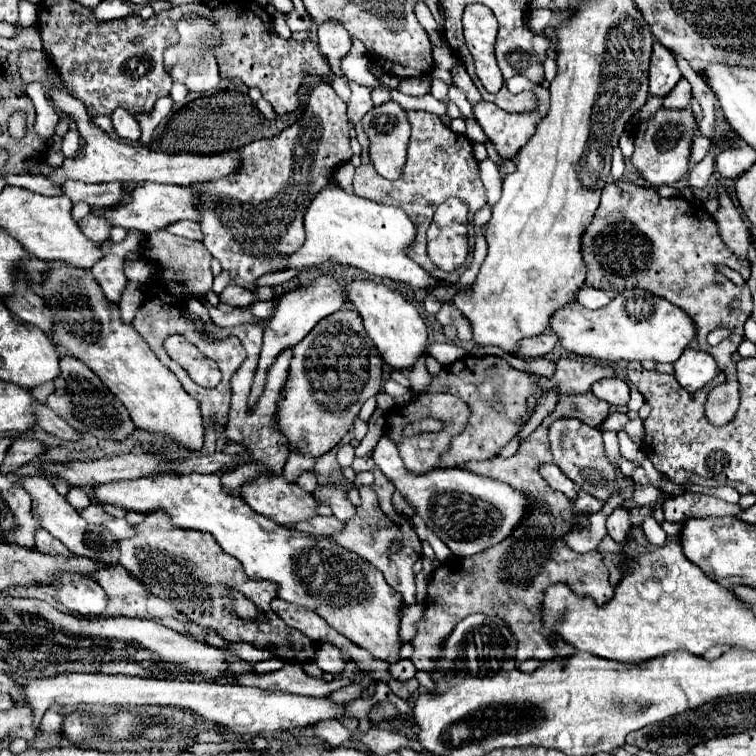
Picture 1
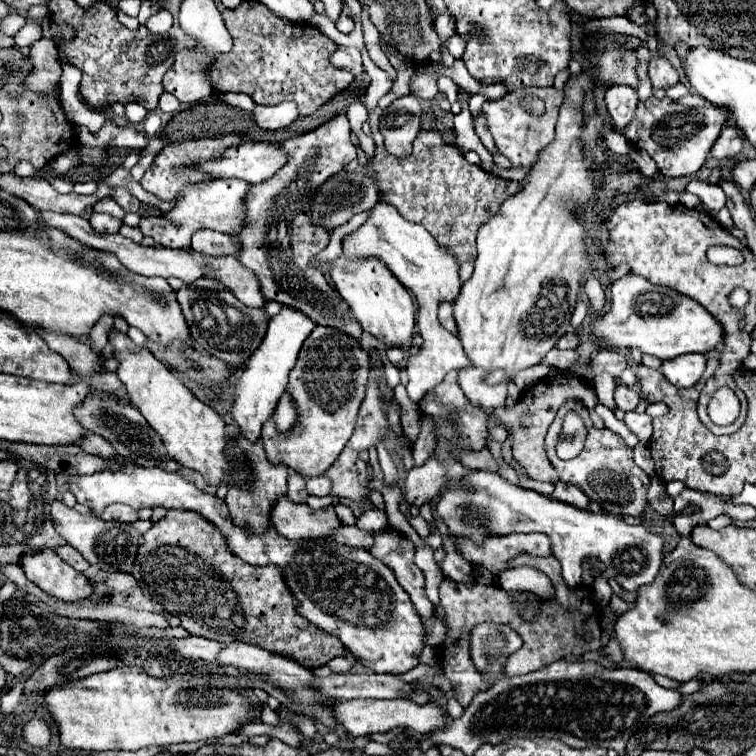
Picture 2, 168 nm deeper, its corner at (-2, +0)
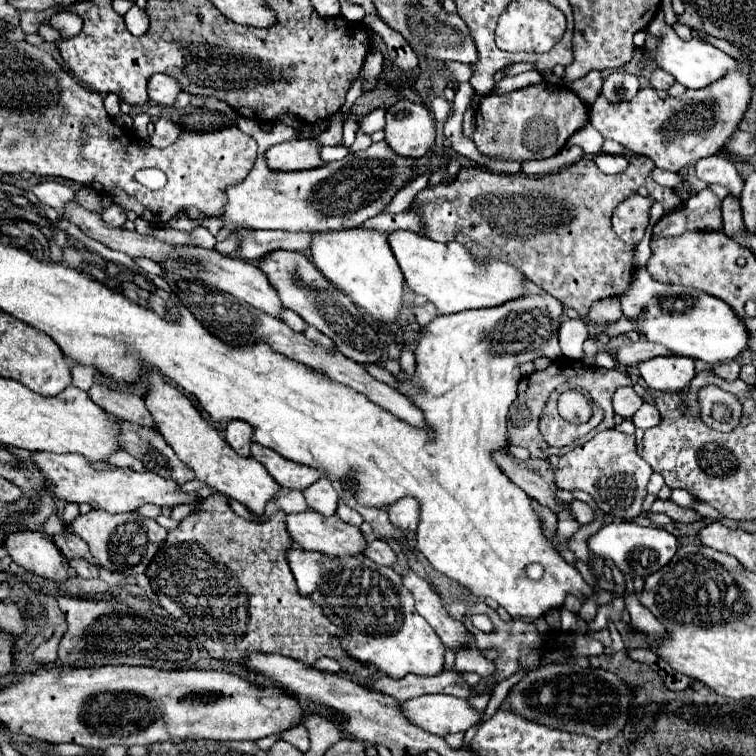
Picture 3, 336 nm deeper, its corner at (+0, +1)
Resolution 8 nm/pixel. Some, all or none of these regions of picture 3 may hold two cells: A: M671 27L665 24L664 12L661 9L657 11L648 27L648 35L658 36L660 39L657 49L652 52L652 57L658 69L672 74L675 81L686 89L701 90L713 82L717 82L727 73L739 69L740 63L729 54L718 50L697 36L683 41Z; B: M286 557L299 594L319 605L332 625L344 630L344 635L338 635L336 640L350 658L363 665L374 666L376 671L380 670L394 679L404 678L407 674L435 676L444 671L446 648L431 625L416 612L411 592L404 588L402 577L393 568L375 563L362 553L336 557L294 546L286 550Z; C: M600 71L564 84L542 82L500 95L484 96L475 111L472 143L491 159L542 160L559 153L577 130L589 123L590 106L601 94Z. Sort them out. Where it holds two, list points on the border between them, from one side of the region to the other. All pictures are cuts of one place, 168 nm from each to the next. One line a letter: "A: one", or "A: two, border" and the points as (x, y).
A: one
B: one
C: two, border (562, 84), (574, 93), (588, 108)

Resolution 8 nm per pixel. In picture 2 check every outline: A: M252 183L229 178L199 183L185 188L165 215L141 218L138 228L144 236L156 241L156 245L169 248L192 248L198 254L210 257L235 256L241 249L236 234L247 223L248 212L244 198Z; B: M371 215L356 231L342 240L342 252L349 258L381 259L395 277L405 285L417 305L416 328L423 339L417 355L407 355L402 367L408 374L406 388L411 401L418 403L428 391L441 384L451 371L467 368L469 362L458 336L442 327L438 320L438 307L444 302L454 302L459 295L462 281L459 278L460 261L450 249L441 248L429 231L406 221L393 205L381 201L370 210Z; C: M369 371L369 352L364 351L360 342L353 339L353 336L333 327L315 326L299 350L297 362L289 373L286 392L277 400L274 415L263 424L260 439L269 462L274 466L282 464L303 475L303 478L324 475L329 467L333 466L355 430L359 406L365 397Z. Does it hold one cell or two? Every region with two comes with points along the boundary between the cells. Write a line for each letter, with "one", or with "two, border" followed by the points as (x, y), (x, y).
A: two, border (235, 236), (205, 227), (197, 230), (191, 236), (190, 247)
B: one
C: two, border (286, 392), (291, 396), (297, 409), (296, 423), (291, 430), (280, 431), (272, 417)

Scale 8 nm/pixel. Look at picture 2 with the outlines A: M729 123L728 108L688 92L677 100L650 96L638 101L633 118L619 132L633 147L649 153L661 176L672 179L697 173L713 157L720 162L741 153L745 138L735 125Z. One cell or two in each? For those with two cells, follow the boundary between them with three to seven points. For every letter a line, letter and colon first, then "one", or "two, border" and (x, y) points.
A: two, border (729, 124), (722, 128), (714, 141), (708, 154), (709, 158)

